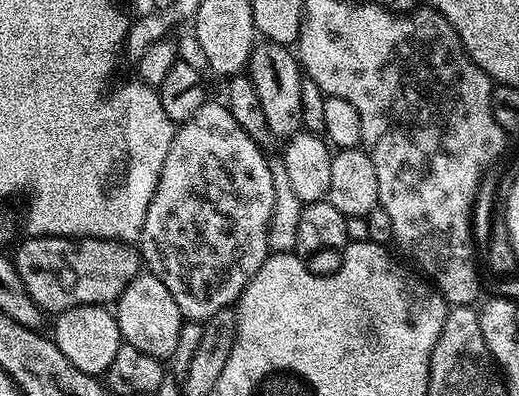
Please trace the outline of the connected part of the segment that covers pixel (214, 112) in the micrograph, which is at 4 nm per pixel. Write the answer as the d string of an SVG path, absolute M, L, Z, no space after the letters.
M209 100L197 108L197 116L178 123L153 200L149 200L149 212L145 212L137 249L142 265L169 288L186 321L202 324L217 312L234 307L267 258L267 234L276 202L270 166L268 155L233 120L222 101Z

